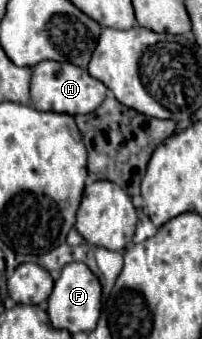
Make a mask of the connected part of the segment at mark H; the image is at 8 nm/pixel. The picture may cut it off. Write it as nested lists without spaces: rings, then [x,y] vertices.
[[[42,61],[32,69],[32,83],[30,83],[30,103],[38,111],[54,111],[66,115],[80,115],[92,113],[100,107],[102,99],[106,97],[106,85],[98,79],[90,77],[90,73],[82,67],[74,67],[72,63],[54,63]]]

